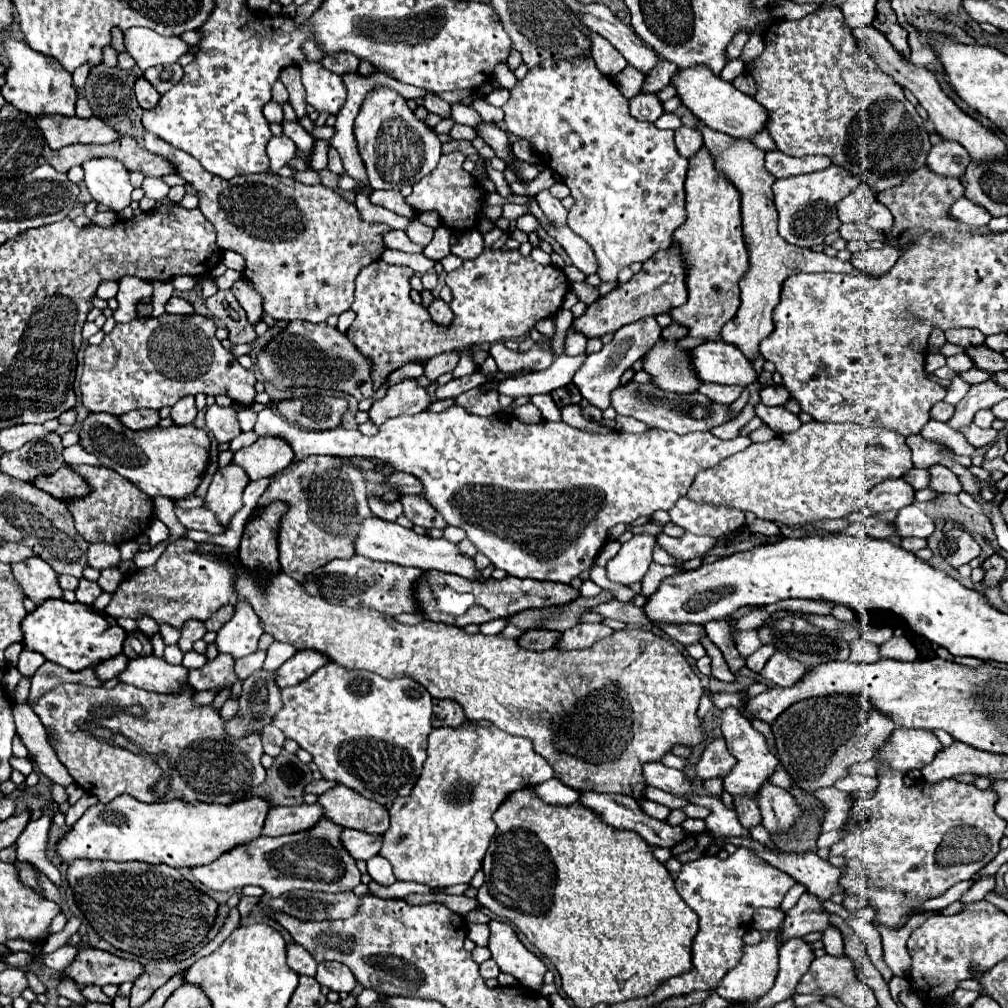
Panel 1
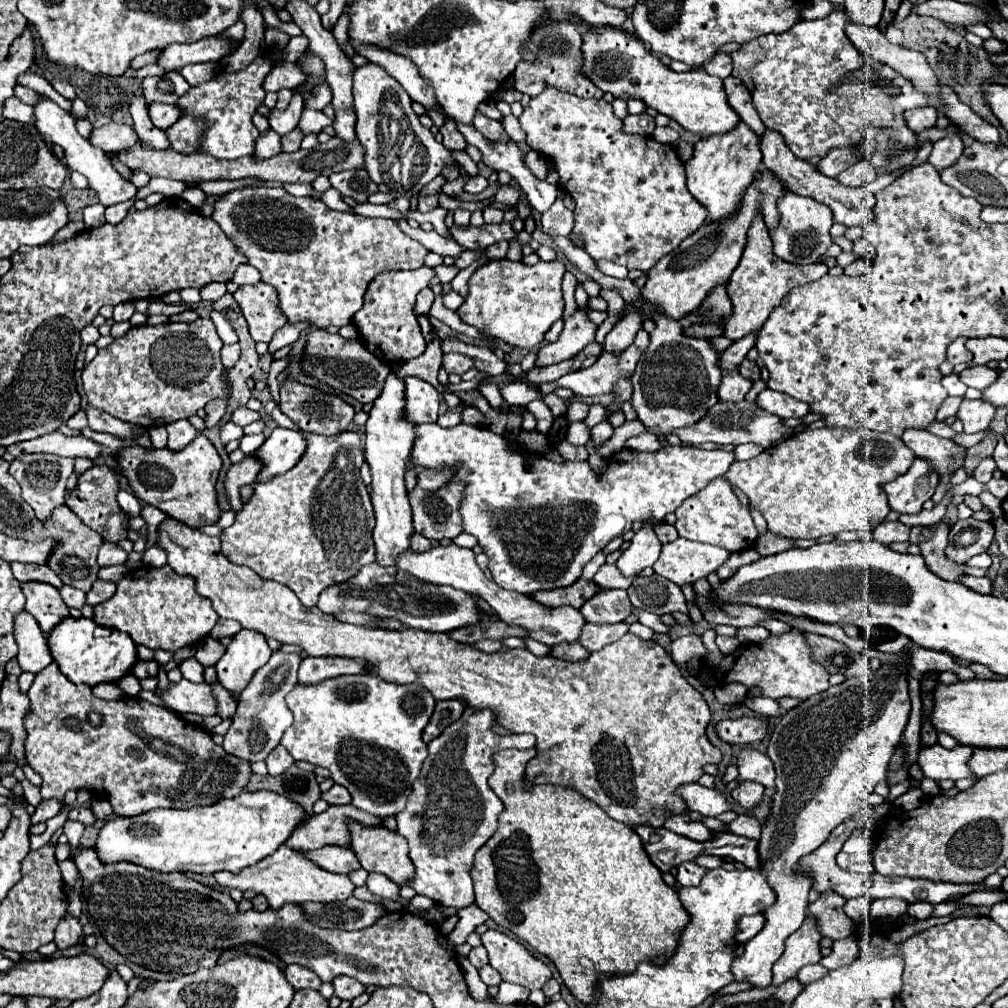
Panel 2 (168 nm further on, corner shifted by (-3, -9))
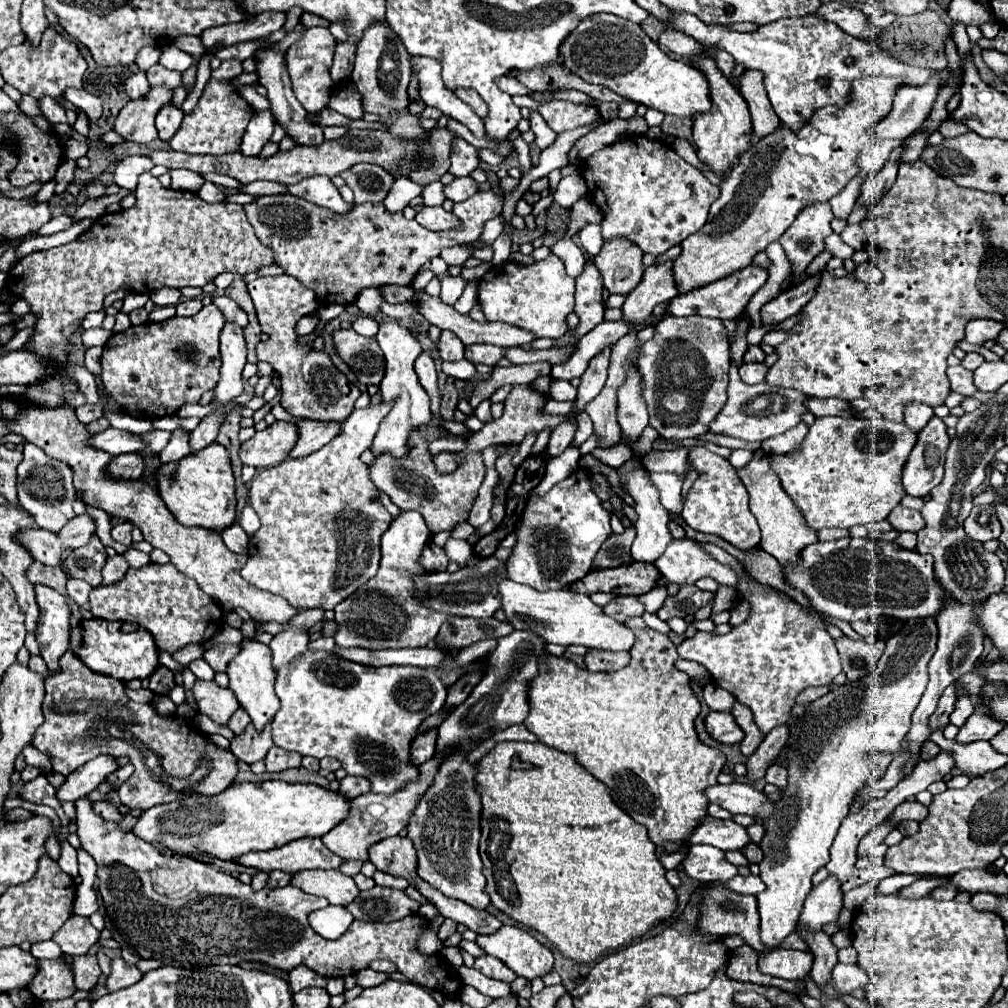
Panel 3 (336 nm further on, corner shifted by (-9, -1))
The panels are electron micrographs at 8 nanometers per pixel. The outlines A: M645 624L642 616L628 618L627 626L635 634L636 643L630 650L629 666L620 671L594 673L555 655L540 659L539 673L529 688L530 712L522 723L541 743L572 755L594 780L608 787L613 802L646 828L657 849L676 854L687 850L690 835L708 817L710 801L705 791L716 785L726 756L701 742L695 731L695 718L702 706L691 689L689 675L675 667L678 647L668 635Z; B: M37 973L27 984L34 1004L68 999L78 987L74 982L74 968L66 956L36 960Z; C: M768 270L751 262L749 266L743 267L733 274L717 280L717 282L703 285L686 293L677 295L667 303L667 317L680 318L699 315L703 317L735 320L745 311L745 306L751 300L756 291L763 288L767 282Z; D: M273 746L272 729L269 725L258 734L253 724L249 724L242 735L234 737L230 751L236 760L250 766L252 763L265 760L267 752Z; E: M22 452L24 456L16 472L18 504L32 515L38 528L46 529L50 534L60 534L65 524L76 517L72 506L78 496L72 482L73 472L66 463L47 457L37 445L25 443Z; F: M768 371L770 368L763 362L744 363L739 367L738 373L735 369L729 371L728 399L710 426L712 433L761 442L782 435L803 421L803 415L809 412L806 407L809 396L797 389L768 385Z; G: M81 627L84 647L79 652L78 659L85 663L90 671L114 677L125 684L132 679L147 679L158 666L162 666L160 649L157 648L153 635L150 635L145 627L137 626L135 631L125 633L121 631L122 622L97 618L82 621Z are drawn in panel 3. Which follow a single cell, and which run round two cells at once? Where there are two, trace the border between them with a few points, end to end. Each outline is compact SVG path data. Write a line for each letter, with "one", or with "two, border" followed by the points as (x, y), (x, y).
A: one
B: one
C: one
D: one
E: one
F: two, border (738, 372), (739, 377), (749, 384), (765, 382)
G: one

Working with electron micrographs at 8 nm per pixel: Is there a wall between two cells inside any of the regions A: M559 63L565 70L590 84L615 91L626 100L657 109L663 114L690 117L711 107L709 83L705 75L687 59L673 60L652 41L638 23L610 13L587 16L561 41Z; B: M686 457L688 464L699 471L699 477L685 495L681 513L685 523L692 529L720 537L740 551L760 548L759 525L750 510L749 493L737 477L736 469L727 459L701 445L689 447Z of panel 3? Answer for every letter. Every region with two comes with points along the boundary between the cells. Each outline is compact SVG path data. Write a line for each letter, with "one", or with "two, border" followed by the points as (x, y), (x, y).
A: one
B: one

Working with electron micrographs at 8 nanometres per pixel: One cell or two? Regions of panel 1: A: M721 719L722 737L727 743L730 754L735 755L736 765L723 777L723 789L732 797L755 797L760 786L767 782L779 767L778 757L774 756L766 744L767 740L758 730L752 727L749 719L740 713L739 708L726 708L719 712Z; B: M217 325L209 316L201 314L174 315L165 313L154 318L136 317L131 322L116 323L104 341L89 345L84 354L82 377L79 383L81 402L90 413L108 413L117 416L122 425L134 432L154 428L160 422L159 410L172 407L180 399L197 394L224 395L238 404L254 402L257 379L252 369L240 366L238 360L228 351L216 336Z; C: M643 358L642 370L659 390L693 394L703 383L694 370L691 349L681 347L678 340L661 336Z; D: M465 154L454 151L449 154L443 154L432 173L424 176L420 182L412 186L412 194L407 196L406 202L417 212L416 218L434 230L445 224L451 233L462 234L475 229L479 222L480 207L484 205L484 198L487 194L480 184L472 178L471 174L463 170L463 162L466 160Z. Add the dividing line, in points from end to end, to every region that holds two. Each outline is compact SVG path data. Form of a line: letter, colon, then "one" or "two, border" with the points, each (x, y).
A: one
B: two, border (158, 411), (150, 408), (136, 408), (130, 409), (118, 417)
C: one
D: two, border (417, 214), (422, 211), (433, 210), (438, 214), (442, 223)

